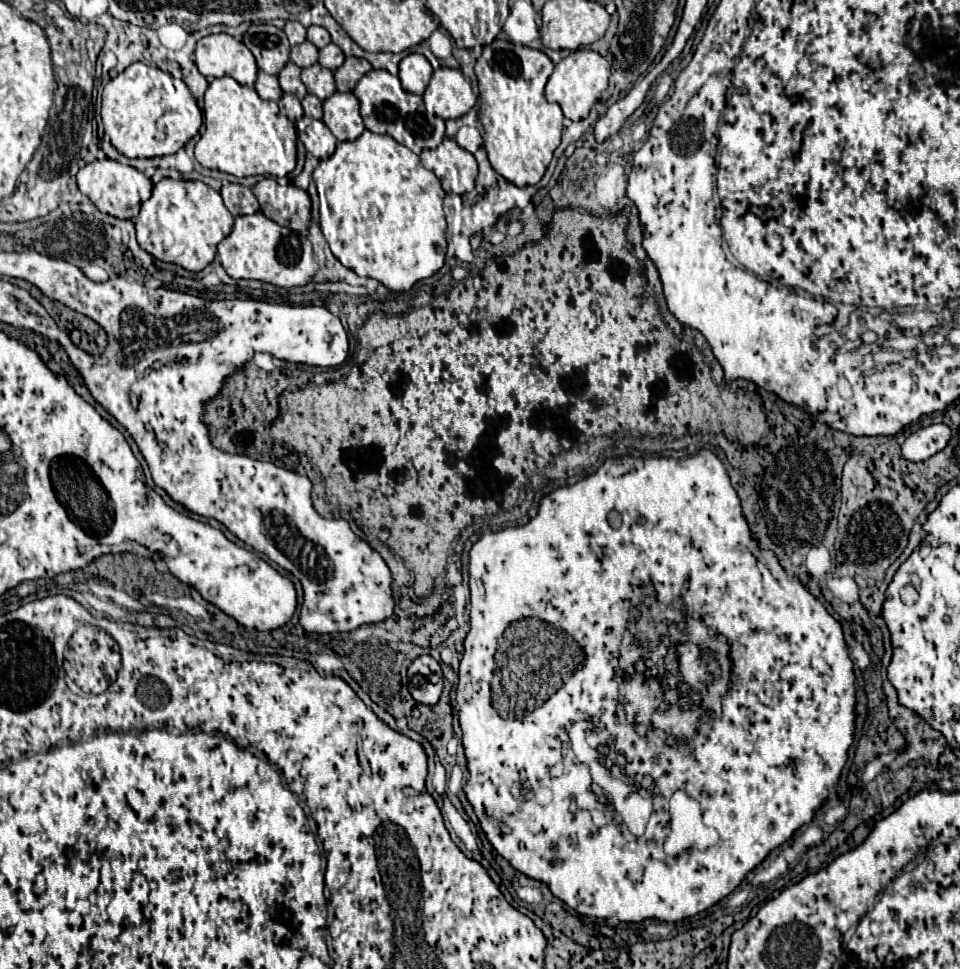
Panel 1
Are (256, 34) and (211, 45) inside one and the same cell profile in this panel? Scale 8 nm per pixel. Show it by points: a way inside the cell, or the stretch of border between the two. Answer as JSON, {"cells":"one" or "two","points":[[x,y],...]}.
{"cells":"two","points":[[242,40],[242,42],[247,46],[247,49],[249,49],[249,51],[253,53],[253,57],[255,57],[257,67],[260,70]]}

